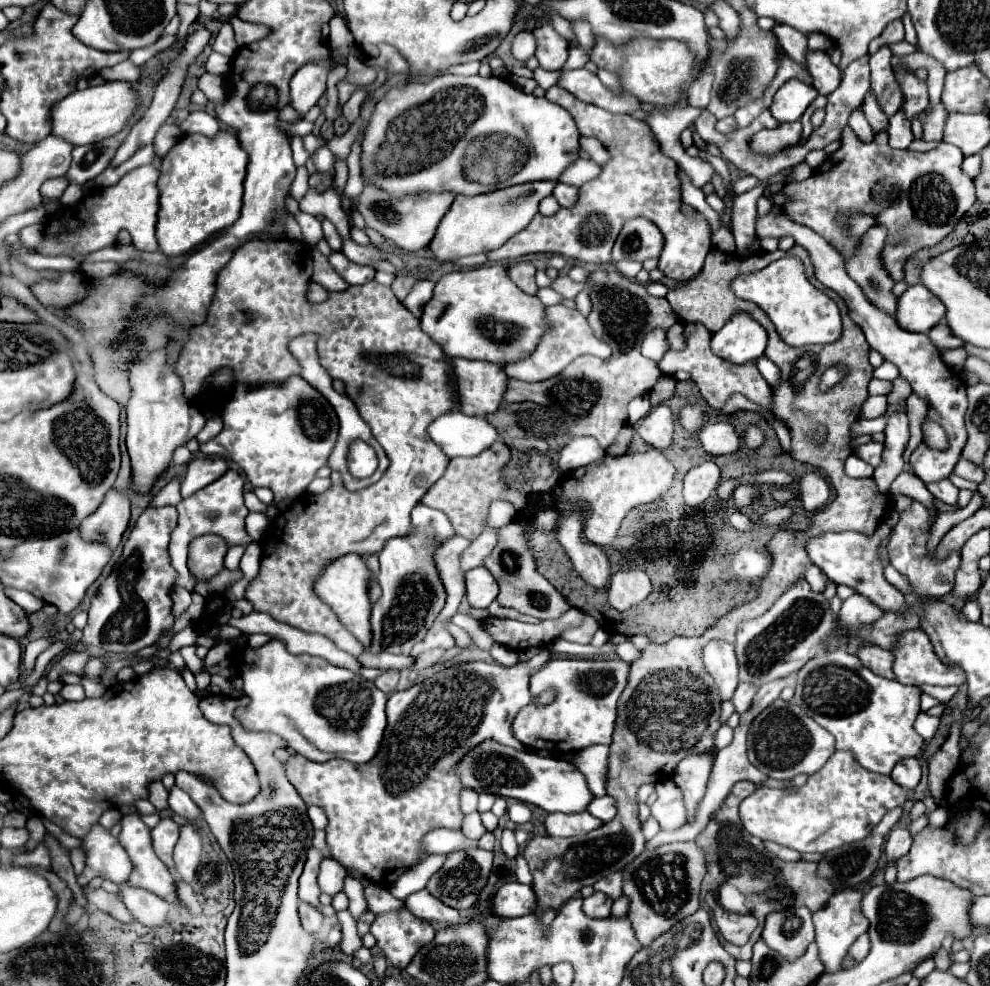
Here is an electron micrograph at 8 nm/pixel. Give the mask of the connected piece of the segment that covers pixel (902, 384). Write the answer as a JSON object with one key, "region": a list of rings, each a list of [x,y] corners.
{"region":[[[898,376],[892,384],[894,384],[894,388],[892,388],[892,392],[888,394],[888,400],[890,400],[890,402],[900,402],[900,400],[904,400],[904,398],[910,396],[912,388],[910,388],[910,384],[908,384],[906,380],[902,380],[902,378]]]}

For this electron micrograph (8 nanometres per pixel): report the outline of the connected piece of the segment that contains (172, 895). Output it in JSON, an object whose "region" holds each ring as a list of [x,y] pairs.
{"region":[[[130,814],[122,818],[122,832],[118,842],[128,852],[134,870],[128,878],[132,886],[142,886],[160,898],[168,898],[172,904],[178,904],[174,876],[170,870],[160,862],[160,858],[152,850],[150,828],[140,820],[138,814]]]}

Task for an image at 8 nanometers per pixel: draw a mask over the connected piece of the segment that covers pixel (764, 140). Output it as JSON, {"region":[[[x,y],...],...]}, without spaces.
{"region":[[[798,120],[784,122],[784,124],[778,124],[778,128],[774,128],[774,130],[760,130],[758,134],[754,134],[750,140],[750,150],[754,154],[772,156],[772,154],[796,144],[800,134],[802,134],[802,124]]]}

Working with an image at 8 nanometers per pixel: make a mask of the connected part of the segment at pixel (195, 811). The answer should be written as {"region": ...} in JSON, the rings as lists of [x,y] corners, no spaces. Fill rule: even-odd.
{"region":[[[174,786],[168,794],[170,794],[170,796],[168,796],[168,804],[170,804],[170,808],[172,808],[176,814],[184,816],[184,818],[190,820],[190,822],[194,822],[196,818],[202,816],[202,814],[200,814],[200,808],[190,800],[190,796],[188,796],[186,792],[180,790],[178,786]]]}

